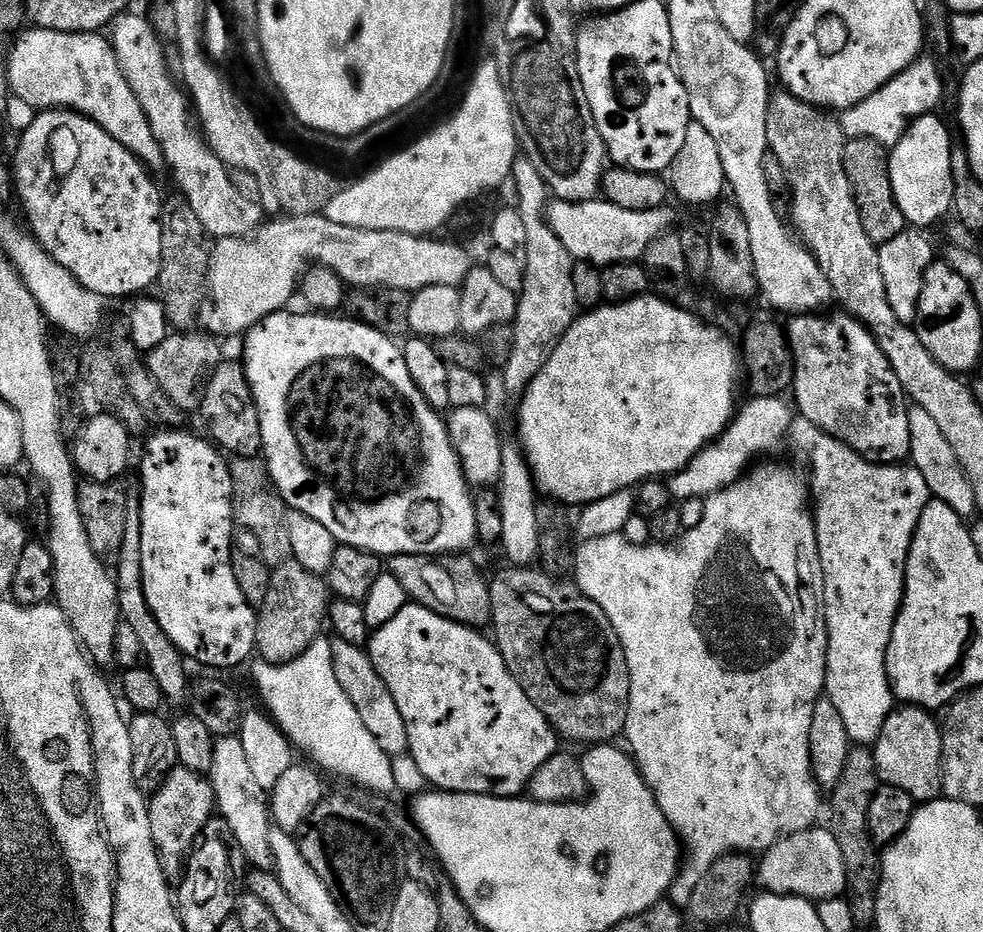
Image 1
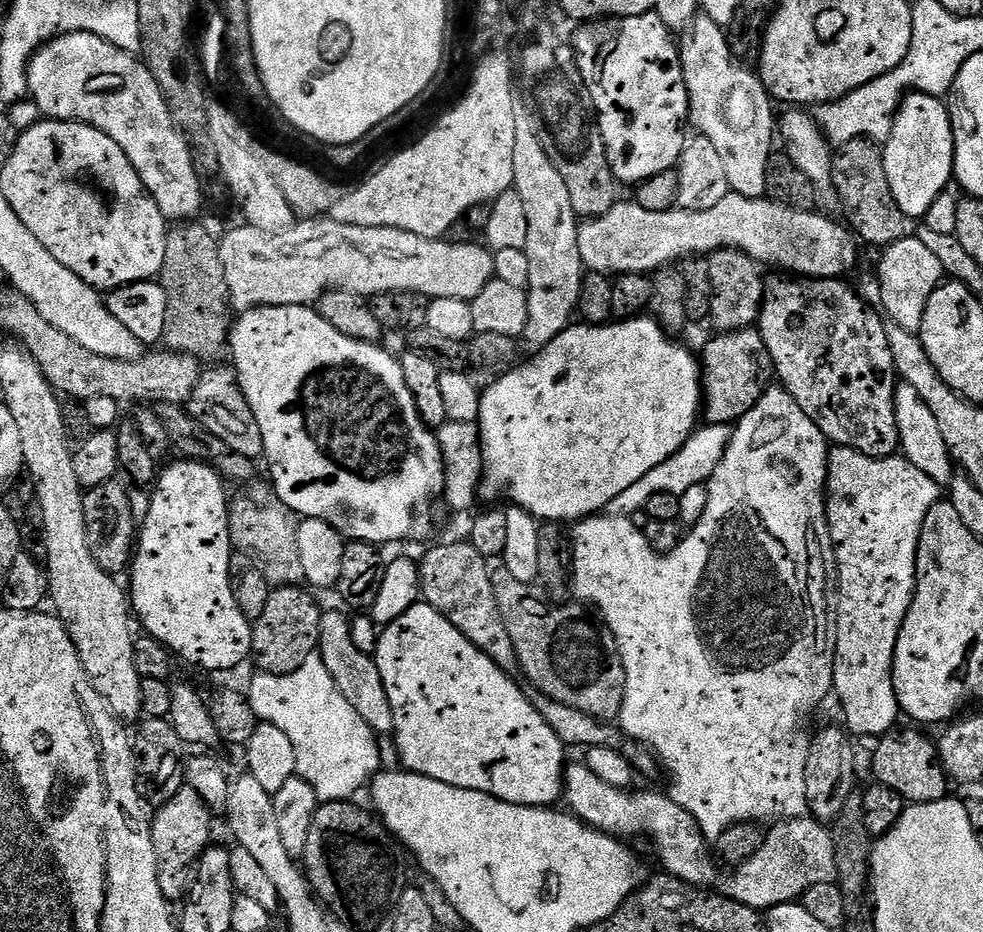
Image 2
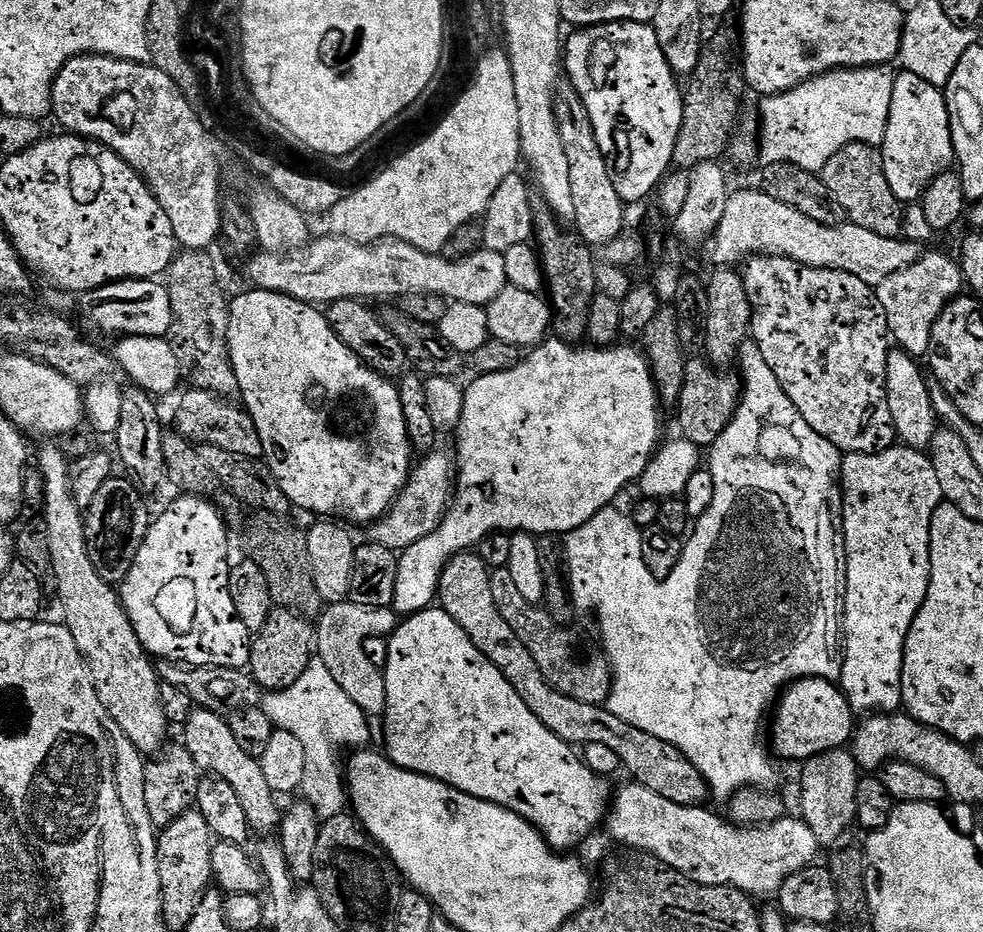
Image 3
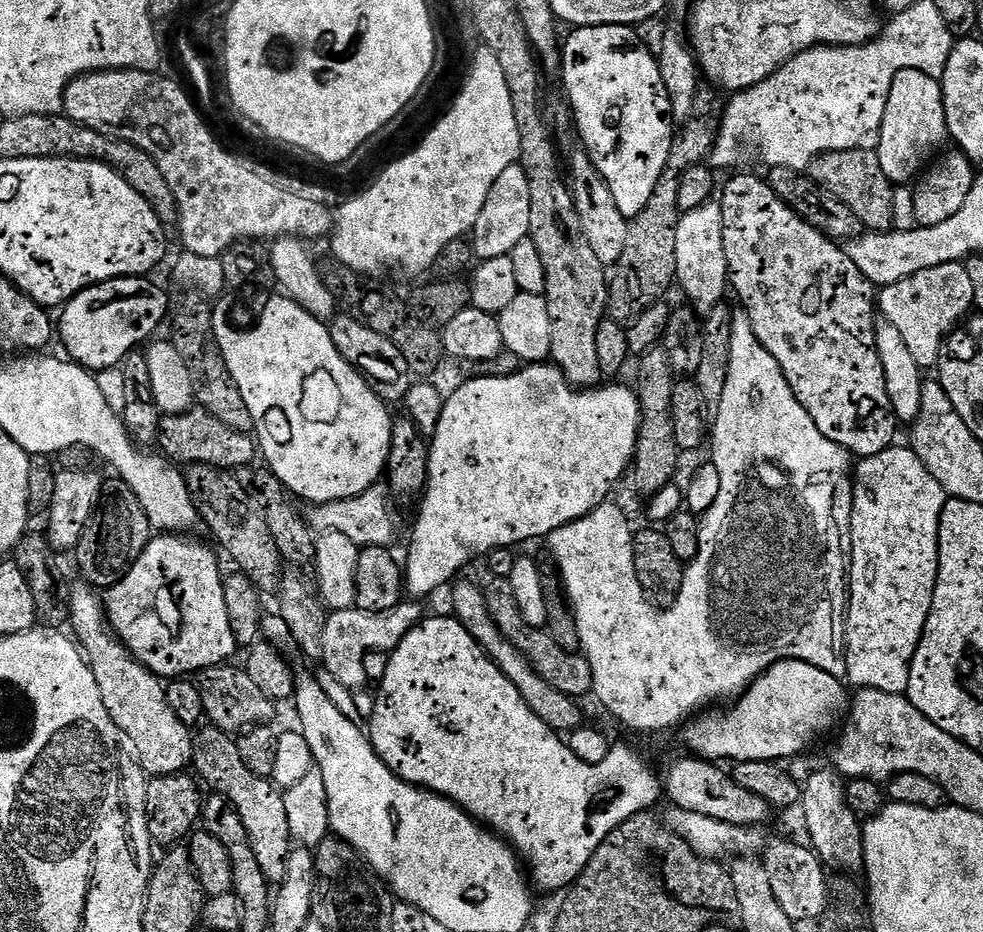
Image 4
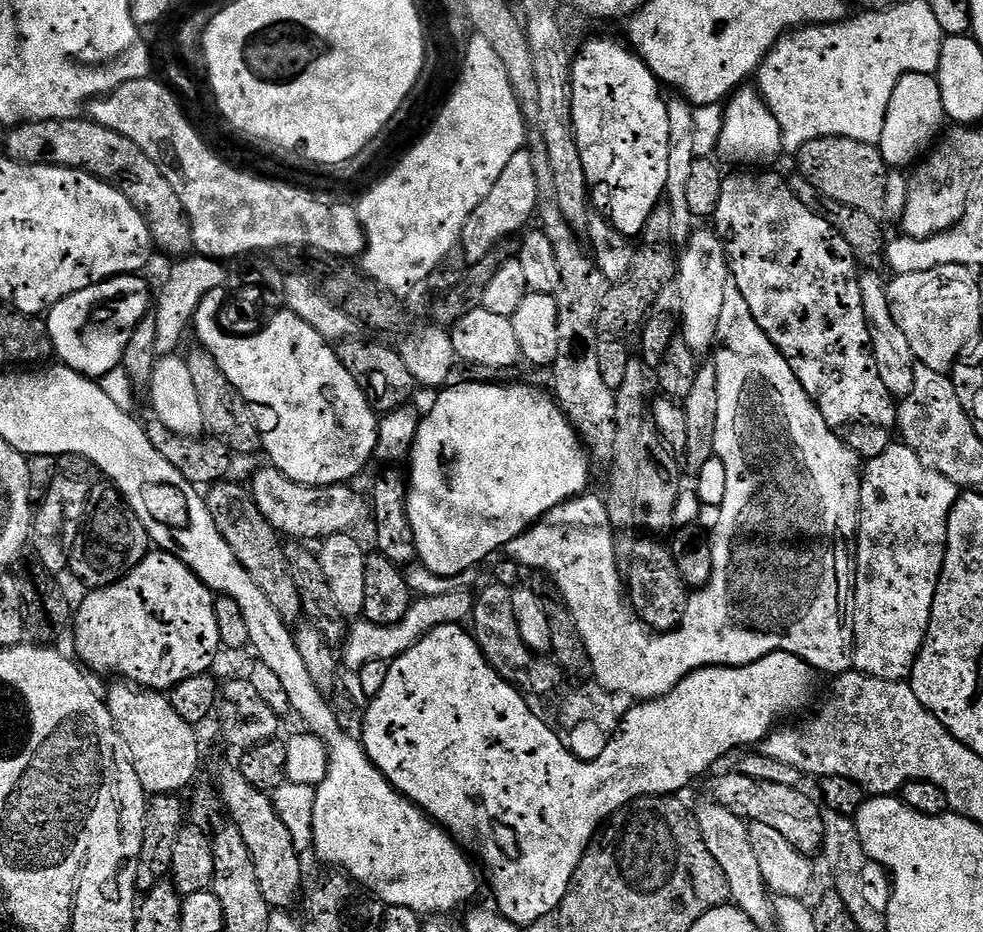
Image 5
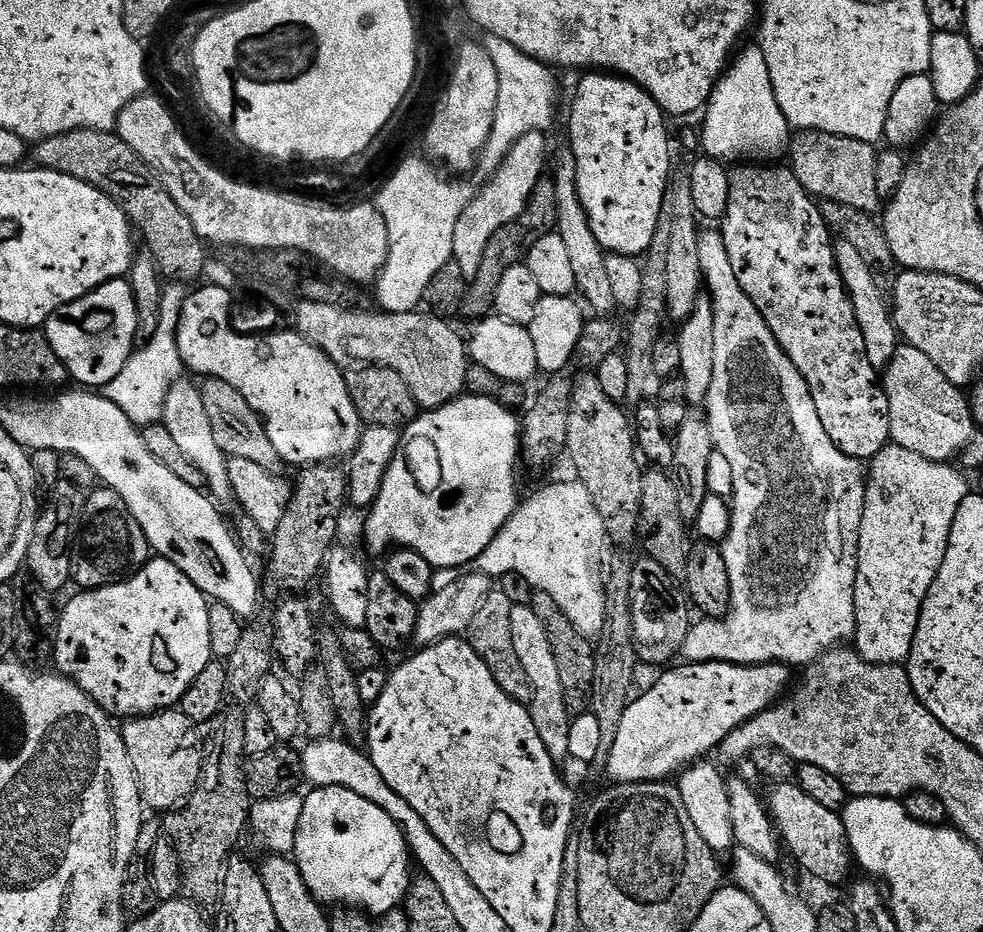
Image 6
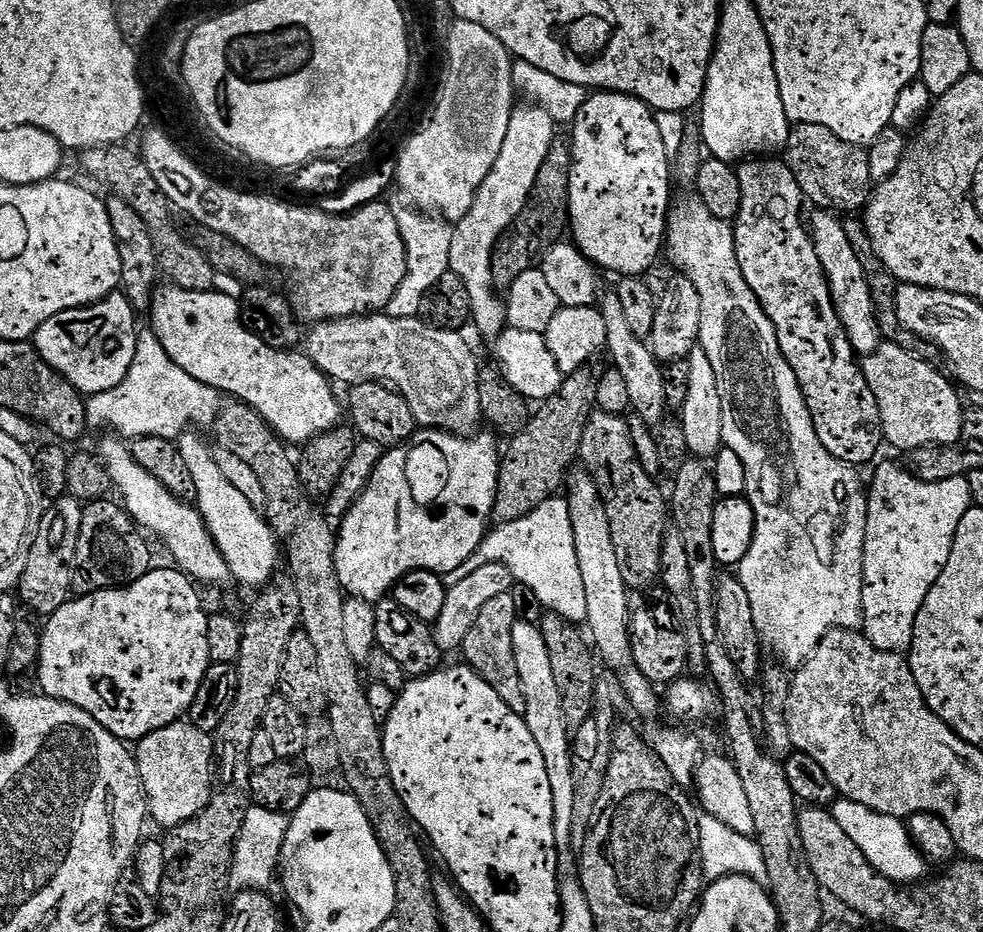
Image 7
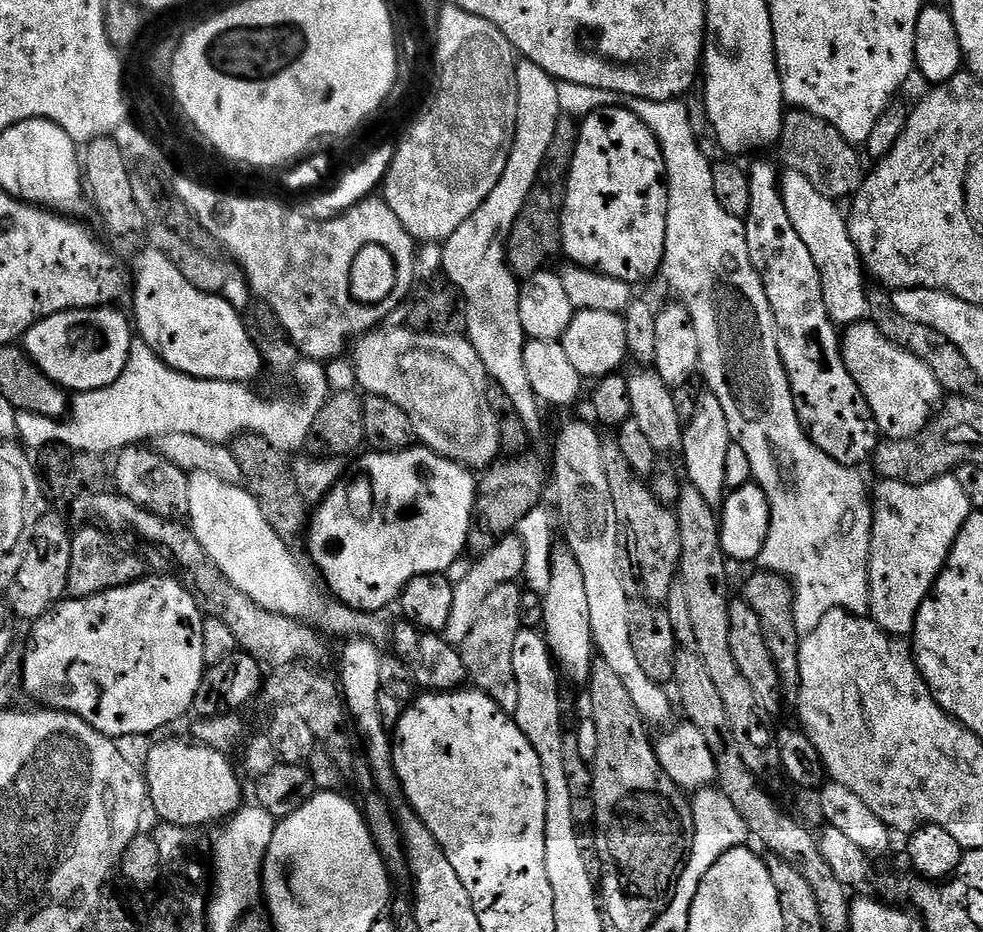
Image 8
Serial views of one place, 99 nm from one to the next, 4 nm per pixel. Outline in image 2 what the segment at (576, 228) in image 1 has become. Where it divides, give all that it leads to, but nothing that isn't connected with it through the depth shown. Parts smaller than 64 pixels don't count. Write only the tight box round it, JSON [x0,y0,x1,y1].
[578,190,856,280]

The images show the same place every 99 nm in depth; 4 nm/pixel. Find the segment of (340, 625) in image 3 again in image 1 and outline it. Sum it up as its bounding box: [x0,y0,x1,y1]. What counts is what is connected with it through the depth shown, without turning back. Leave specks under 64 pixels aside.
[332,639,408,756]

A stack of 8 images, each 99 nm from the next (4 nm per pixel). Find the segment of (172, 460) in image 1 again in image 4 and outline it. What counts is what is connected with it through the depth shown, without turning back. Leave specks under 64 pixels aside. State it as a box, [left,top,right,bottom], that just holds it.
[102,534,238,678]

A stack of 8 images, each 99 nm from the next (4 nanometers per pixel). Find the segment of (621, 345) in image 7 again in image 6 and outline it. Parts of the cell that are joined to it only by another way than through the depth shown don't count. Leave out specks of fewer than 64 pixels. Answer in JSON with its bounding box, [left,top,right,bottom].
[554,146,618,318]

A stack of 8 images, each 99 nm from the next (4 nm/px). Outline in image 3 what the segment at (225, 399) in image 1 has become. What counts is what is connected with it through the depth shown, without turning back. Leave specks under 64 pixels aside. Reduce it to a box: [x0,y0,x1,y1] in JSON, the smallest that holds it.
[174,387,264,460]

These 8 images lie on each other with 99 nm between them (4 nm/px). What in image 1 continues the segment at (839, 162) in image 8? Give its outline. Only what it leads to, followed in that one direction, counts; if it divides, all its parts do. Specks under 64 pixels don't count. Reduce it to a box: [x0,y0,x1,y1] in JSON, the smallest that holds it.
[844,140,906,246]

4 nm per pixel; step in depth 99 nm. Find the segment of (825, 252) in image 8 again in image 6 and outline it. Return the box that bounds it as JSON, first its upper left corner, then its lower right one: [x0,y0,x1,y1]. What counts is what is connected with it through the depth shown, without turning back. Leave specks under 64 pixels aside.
[835,238,898,370]

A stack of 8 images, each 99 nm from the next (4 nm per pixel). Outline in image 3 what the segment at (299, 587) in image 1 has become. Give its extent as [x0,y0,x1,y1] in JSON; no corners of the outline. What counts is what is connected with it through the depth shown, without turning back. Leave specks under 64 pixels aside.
[250,607,314,693]

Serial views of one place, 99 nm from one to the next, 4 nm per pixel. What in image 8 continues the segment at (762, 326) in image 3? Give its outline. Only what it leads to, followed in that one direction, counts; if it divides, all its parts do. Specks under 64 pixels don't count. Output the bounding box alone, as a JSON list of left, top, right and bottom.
[743,160,878,466]

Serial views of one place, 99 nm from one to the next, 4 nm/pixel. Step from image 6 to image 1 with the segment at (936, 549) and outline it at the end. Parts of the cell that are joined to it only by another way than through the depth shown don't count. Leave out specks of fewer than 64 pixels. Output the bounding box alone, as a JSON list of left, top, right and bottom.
[790,418,933,746]

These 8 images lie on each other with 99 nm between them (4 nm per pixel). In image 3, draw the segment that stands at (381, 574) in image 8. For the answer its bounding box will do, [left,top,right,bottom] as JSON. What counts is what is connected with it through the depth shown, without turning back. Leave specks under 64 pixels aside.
[391,338,661,618]

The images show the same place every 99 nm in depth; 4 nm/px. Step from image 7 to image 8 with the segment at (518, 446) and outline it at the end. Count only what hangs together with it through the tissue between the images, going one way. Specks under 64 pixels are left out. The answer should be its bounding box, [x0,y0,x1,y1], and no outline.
[467,455,550,557]

